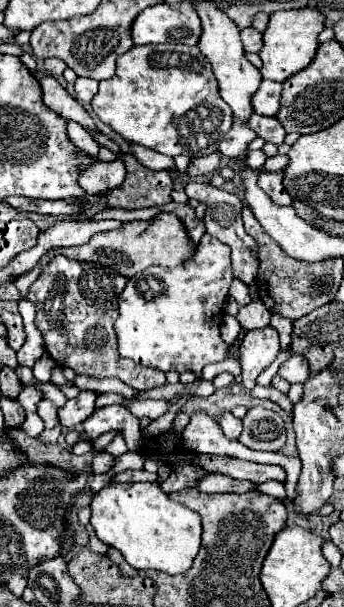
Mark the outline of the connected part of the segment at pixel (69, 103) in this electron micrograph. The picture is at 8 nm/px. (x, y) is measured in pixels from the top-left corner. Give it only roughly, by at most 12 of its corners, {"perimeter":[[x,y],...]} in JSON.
{"perimeter":[[33,76],[43,88],[43,102],[63,118],[97,130],[91,116],[53,76]]}

